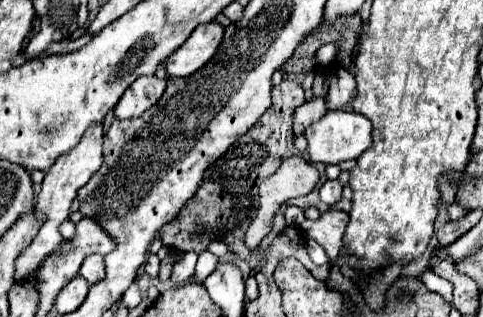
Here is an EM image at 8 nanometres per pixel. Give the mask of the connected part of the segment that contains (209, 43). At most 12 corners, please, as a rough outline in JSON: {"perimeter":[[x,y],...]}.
{"perimeter":[[199,24],[165,60],[169,76],[191,76],[217,52],[225,28]]}

